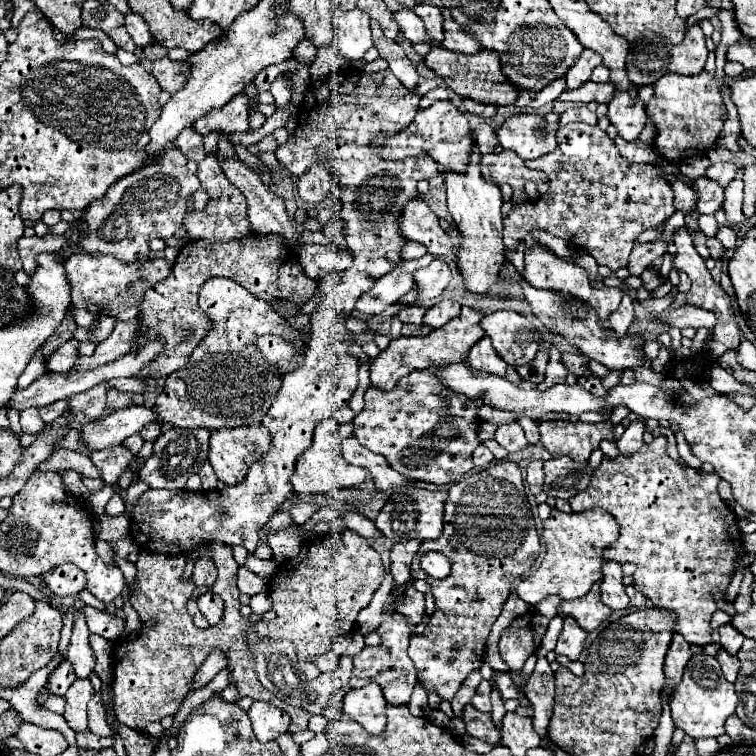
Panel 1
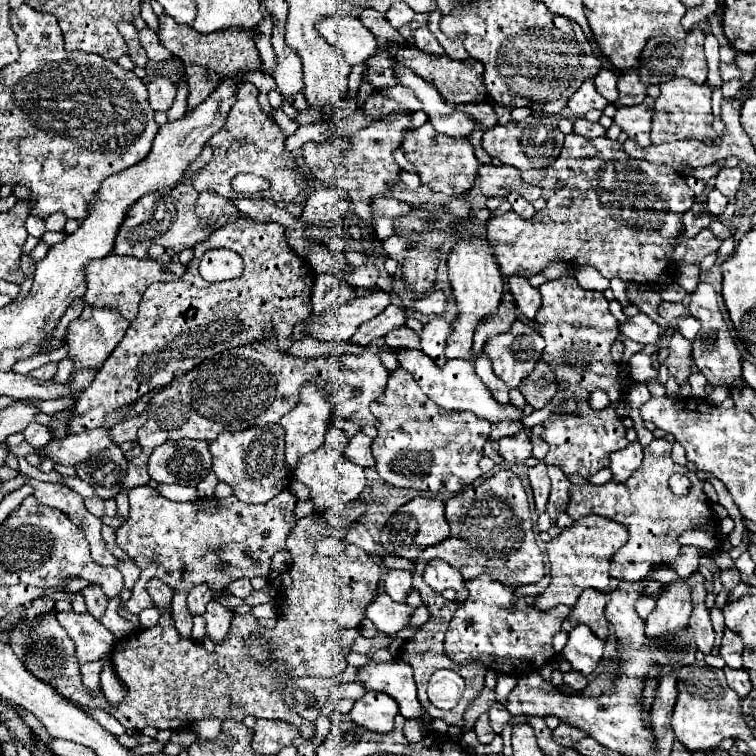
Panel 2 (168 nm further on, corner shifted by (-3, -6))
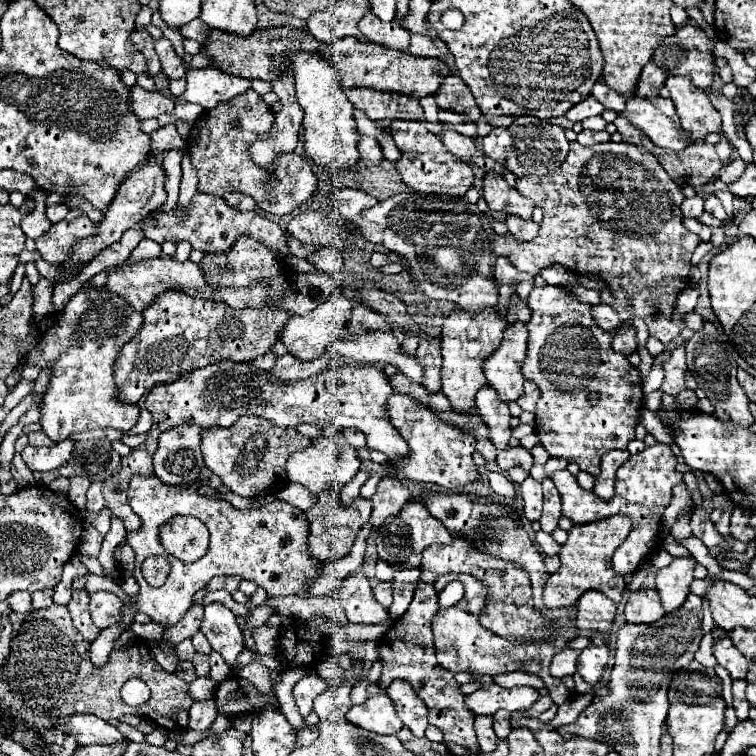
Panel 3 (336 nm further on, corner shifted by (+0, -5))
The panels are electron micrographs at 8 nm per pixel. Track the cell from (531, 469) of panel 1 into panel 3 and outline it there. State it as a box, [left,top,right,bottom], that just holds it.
[520,476,542,522]

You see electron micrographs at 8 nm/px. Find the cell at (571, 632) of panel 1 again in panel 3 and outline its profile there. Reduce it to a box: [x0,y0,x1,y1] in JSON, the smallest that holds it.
[578,634,608,684]

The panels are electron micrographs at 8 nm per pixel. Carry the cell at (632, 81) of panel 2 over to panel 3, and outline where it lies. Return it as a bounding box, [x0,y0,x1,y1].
[634,62,666,98]

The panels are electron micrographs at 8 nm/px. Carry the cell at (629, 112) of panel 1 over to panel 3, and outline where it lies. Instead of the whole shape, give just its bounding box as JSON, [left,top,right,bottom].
[620,98,690,152]

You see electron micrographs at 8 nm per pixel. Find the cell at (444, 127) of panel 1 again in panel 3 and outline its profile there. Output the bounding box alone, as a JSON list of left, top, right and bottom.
[390,120,474,196]

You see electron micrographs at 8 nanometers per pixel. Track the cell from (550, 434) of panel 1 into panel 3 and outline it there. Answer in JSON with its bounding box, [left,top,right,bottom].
[522,286,644,476]

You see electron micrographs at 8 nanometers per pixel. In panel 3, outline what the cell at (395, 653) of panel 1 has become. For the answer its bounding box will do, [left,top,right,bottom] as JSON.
[386,682,428,738]

